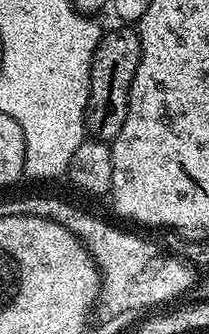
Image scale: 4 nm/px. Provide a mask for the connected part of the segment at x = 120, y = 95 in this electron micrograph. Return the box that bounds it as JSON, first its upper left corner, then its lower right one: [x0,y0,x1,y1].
[86,28,140,143]

